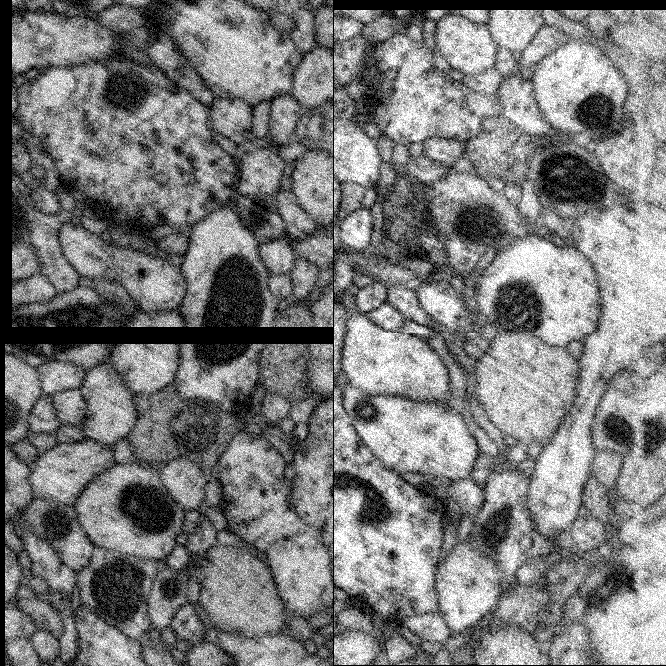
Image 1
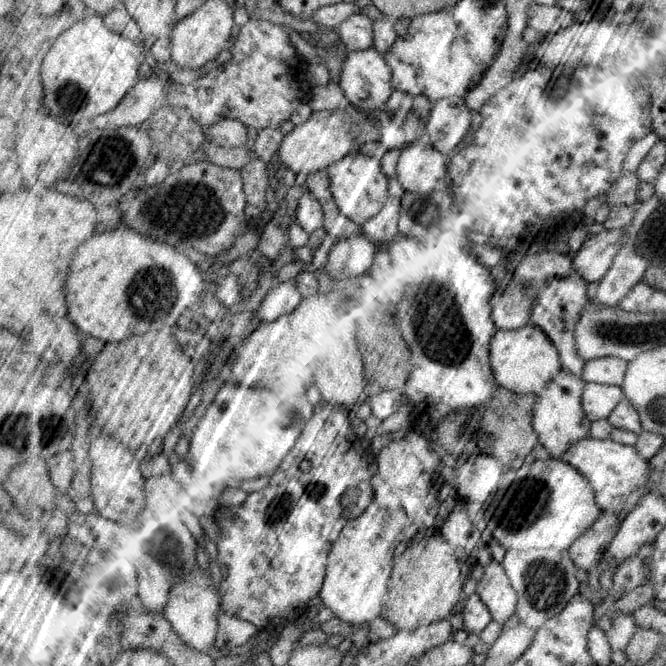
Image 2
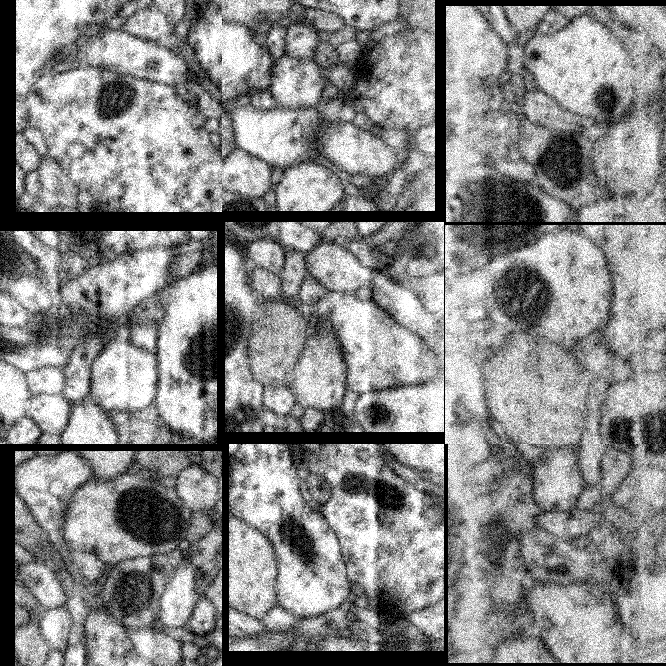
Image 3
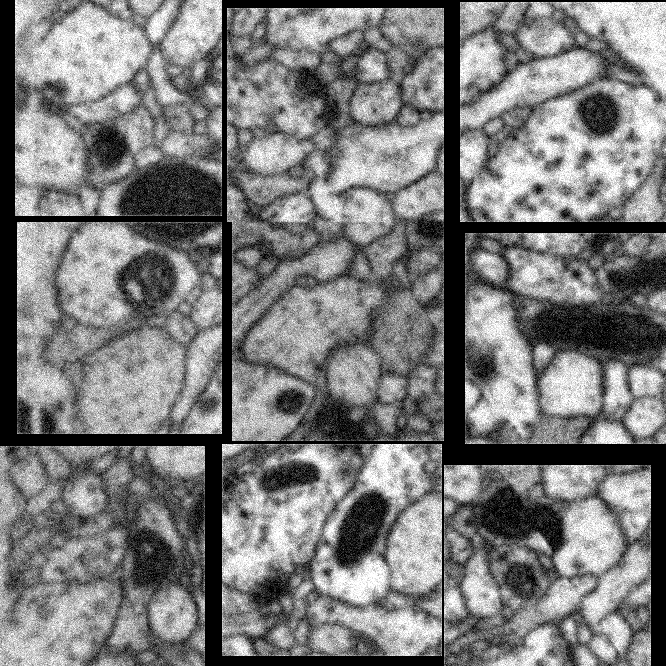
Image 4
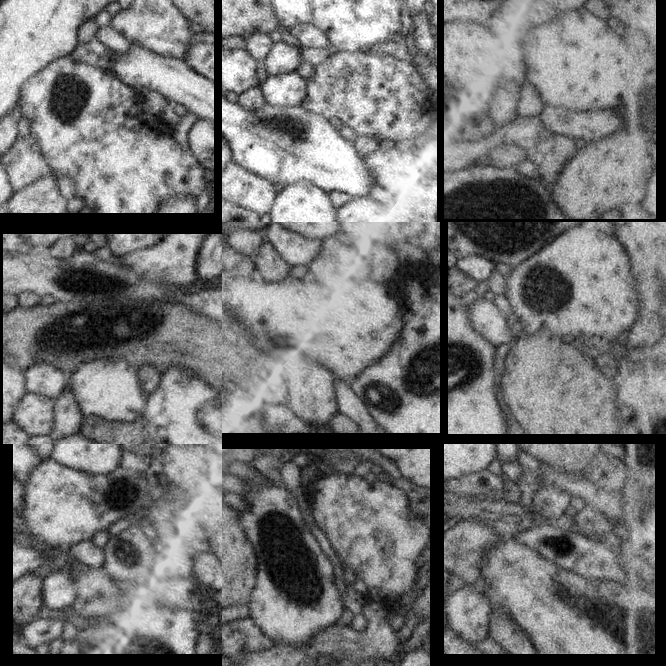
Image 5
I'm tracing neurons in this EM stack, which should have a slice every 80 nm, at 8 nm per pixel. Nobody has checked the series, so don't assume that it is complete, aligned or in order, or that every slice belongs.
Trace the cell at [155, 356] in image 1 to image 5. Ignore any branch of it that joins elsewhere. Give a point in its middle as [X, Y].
[110, 390]

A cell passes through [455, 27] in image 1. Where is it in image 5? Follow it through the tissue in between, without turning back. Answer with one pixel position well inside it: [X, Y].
[467, 53]

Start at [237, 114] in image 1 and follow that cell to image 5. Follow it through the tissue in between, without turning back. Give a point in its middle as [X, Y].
[209, 142]

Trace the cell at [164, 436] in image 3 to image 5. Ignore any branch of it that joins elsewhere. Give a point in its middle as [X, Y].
[124, 443]

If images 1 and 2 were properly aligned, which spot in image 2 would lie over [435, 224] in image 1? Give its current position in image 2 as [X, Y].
[236, 209]

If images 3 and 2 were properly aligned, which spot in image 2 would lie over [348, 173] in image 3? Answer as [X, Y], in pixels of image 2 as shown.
[314, 168]

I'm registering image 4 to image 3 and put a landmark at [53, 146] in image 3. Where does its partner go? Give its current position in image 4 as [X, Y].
[651, 160]

